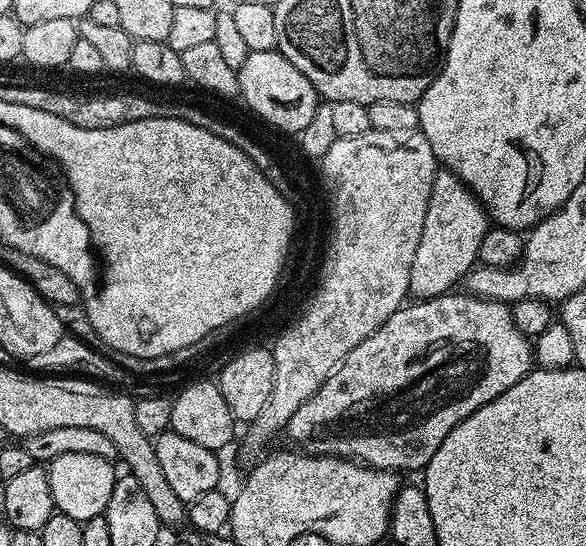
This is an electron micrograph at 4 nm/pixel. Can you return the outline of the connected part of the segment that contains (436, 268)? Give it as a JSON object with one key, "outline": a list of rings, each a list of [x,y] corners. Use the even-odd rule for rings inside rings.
{"outline":[[[436,170],[433,193],[429,193],[429,209],[425,209],[425,229],[421,229],[421,242],[413,256],[413,269],[409,273],[409,292],[416,300],[435,299],[446,295],[466,280],[476,266],[481,237],[489,229],[487,208],[473,192],[451,171]]]}

